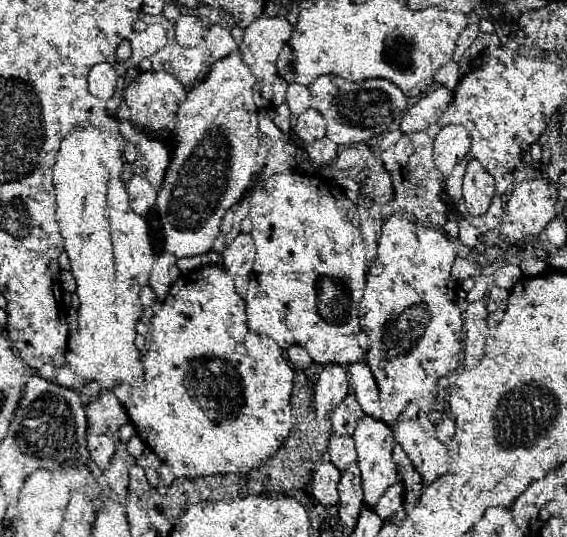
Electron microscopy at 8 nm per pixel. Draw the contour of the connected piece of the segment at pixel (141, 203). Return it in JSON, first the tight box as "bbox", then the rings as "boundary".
{"bbox":[128,174,156,214],"boundary":[[[136,174],[128,184],[128,200],[130,200],[130,208],[136,212],[136,214],[144,214],[148,212],[154,204],[156,204],[156,188],[142,176],[142,174]]]}

